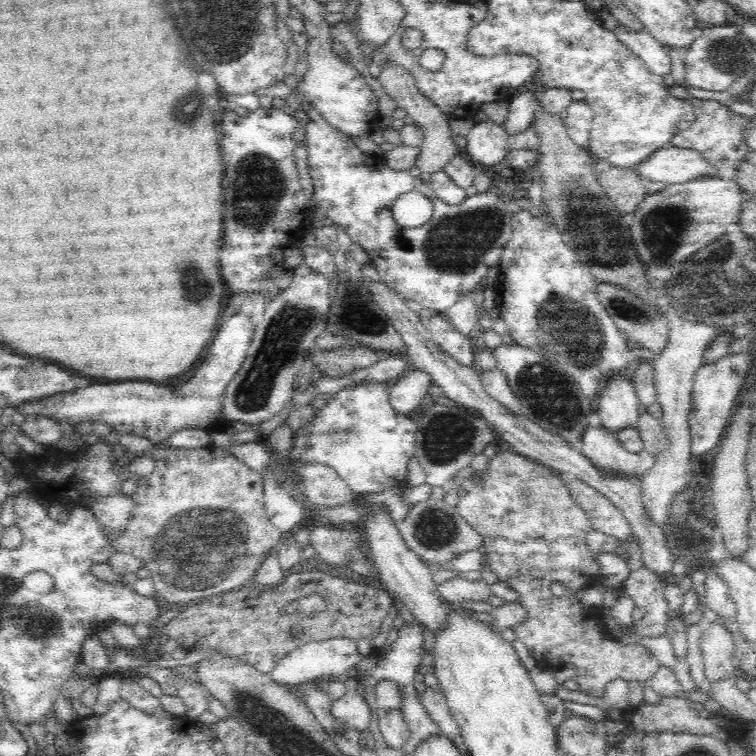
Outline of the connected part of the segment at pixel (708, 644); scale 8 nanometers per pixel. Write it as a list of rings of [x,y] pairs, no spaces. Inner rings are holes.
[[[710,622],[702,632],[700,648],[704,674],[708,682],[718,682],[733,675],[737,670],[734,662],[734,635],[719,622]]]

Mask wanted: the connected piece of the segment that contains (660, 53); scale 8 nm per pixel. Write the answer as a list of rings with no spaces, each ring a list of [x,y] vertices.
[[[618,23],[618,26],[612,30],[619,40],[632,53],[636,54],[646,68],[658,76],[666,76],[672,70],[671,58],[668,57],[664,48],[645,31],[637,32]]]

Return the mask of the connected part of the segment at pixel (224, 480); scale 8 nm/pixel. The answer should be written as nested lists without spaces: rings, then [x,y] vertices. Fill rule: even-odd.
[[[118,433],[118,440],[136,457],[147,456],[150,452],[156,467],[154,472],[137,481],[139,486],[131,496],[135,501],[134,513],[128,525],[120,533],[110,533],[100,526],[112,552],[134,553],[142,561],[142,567],[150,571],[149,578],[155,585],[155,597],[162,610],[185,609],[200,600],[252,583],[264,557],[277,549],[283,539],[266,513],[262,475],[215,446],[196,449],[170,448],[164,443],[152,446],[145,438],[122,433]]]

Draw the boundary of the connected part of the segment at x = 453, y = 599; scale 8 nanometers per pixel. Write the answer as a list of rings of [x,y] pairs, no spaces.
[[[454,577],[444,581],[437,586],[441,599],[451,604],[458,604],[464,601],[487,602],[487,599],[494,596],[489,589],[488,583],[481,580],[468,581],[463,577]]]

